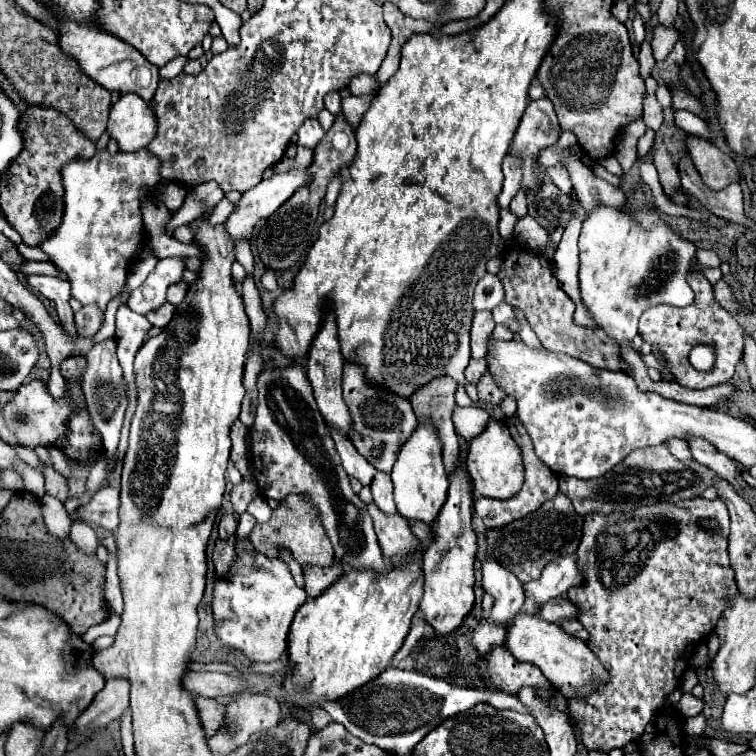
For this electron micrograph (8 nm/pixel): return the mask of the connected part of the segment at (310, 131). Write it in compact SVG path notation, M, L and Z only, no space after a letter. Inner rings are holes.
M308 119L304 121L304 125L298 129L298 145L304 145L304 147L310 147L314 149L318 145L318 141L324 137L324 131L318 123L318 119Z

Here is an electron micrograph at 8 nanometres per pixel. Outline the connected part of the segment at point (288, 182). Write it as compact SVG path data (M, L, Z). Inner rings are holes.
M310 167L306 169L288 169L288 171L282 171L282 173L276 173L272 175L270 179L262 179L260 185L256 185L252 191L246 191L240 199L240 203L236 205L236 211L228 217L228 221L224 223L232 241L238 241L238 239L246 239L250 241L252 239L252 233L254 233L254 225L256 221L260 219L266 219L270 217L284 201L288 201L300 187L308 185L312 181L312 173L310 173Z

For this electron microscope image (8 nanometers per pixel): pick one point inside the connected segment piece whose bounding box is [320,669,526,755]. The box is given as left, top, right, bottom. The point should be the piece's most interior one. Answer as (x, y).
(395, 711)

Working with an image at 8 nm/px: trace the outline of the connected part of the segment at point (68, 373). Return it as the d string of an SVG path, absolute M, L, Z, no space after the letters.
M80 357L80 361L72 361L72 359L68 359L68 361L64 361L64 363L60 365L60 373L62 373L64 379L70 379L72 375L82 377L84 367L86 367L86 359L84 359L84 357Z

